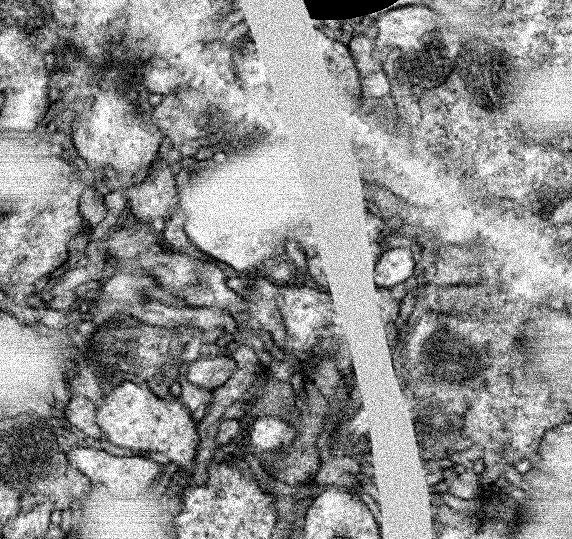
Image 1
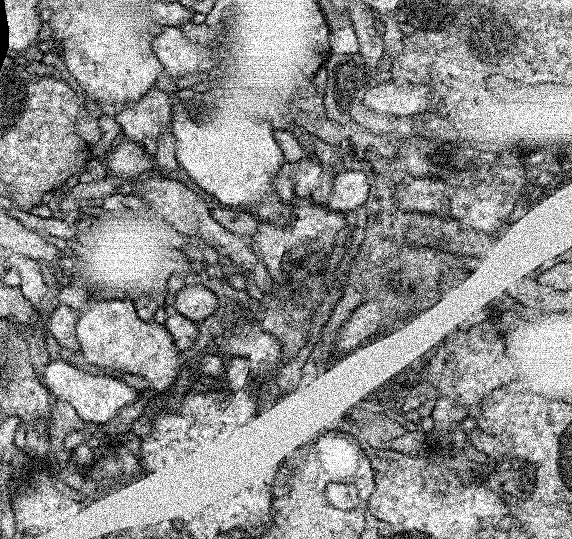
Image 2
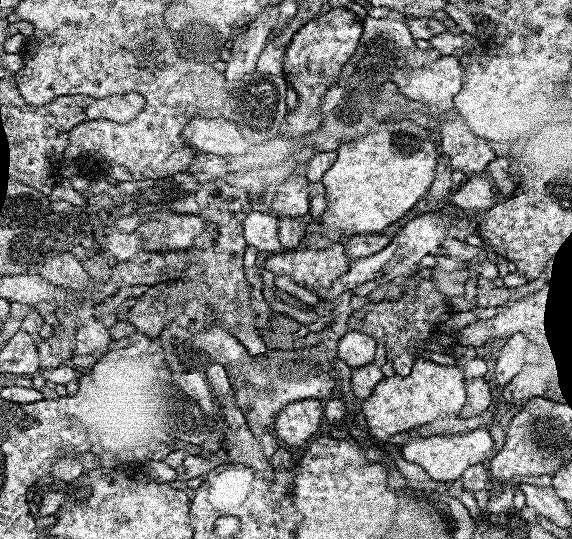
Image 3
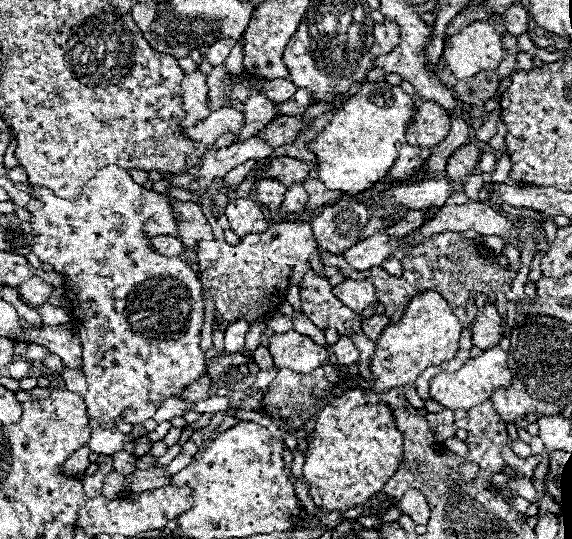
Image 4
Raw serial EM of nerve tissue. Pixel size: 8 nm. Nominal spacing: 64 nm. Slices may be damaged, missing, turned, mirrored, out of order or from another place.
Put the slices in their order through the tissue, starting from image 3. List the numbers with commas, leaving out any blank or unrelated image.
3, 2, 1, 4

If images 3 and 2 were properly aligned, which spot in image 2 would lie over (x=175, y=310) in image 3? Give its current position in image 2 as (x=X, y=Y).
(x=430, y=280)

